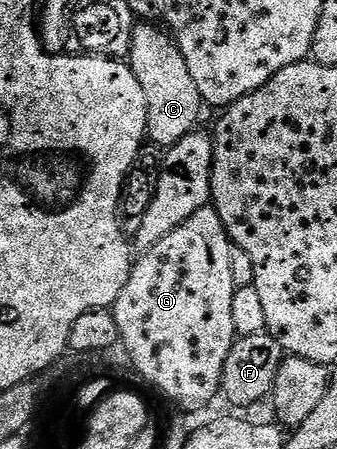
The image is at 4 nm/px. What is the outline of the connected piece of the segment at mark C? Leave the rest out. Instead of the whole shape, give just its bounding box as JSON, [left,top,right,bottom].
[128,21,204,149]

